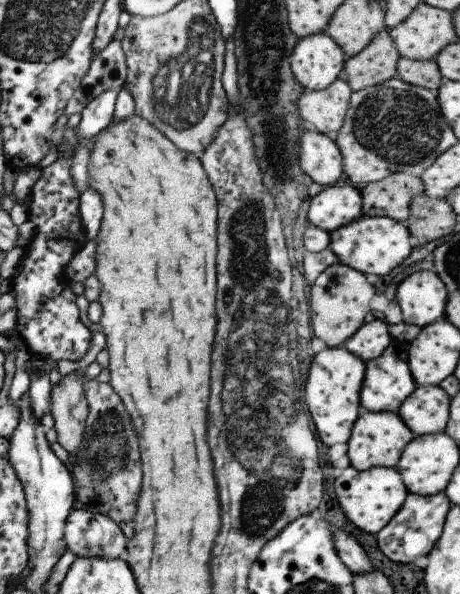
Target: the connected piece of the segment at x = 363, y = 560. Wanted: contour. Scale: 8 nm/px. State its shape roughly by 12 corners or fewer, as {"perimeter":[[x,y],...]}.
{"perimeter":[[334,529],[338,558],[353,575],[374,569],[354,537]]}

